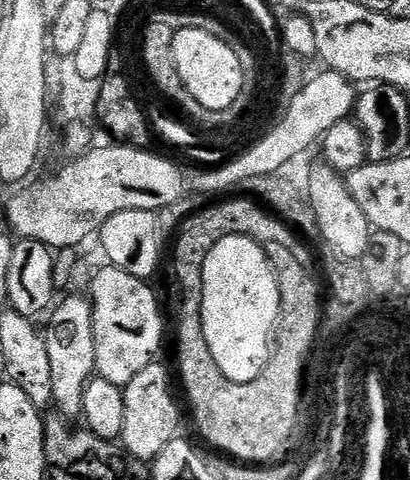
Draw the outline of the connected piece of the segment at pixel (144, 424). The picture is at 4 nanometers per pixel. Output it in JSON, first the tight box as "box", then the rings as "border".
{"box":[120,363,179,463],"border":[[[161,363],[144,367],[144,371],[140,371],[140,375],[132,379],[132,383],[124,386],[122,394],[124,431],[120,438],[121,448],[135,462],[152,463],[156,455],[160,455],[160,451],[164,451],[164,447],[168,447],[168,443],[179,436],[178,405],[174,402],[173,391],[170,390],[170,373]]]}

